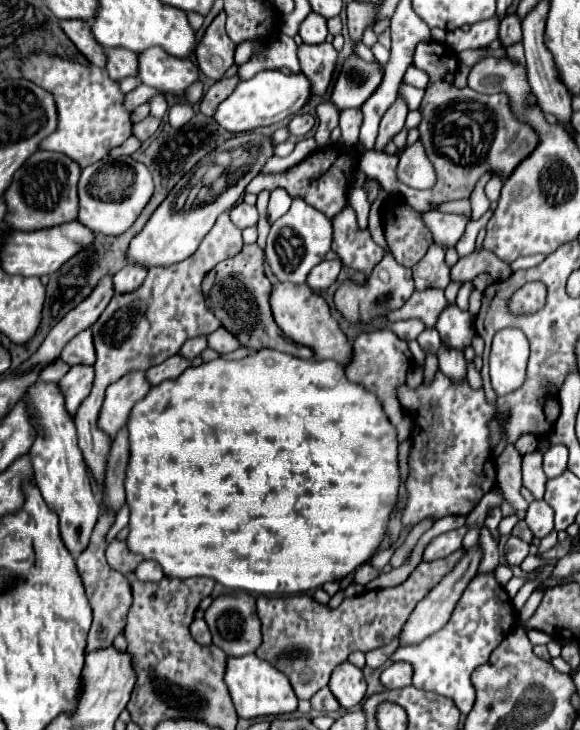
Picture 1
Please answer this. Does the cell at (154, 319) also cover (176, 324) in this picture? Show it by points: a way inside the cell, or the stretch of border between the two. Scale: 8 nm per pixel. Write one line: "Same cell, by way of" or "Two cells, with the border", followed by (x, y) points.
Same cell, by way of (165, 324)

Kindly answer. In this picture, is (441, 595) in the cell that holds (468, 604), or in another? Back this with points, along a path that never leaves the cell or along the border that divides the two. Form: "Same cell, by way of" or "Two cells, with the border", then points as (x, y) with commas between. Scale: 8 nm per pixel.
Two cells, with the border (399, 647), (415, 643), (419, 644), (422, 640), (432, 636), (434, 632), (441, 630), (452, 617), (454, 608), (462, 597), (464, 590), (477, 575)

